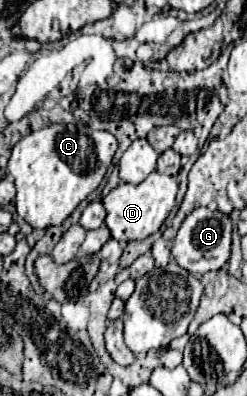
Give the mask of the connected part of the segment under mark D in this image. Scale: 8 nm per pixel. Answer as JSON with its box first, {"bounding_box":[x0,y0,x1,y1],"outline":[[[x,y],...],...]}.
{"bounding_box":[102,172,178,240],"outline":[[[152,172],[144,182],[138,186],[130,184],[118,184],[108,196],[102,198],[102,204],[106,208],[106,226],[110,230],[110,236],[114,240],[144,240],[150,234],[158,232],[158,228],[164,224],[166,216],[176,204],[176,192],[178,192],[178,182],[168,176],[168,174],[158,174]]]}

